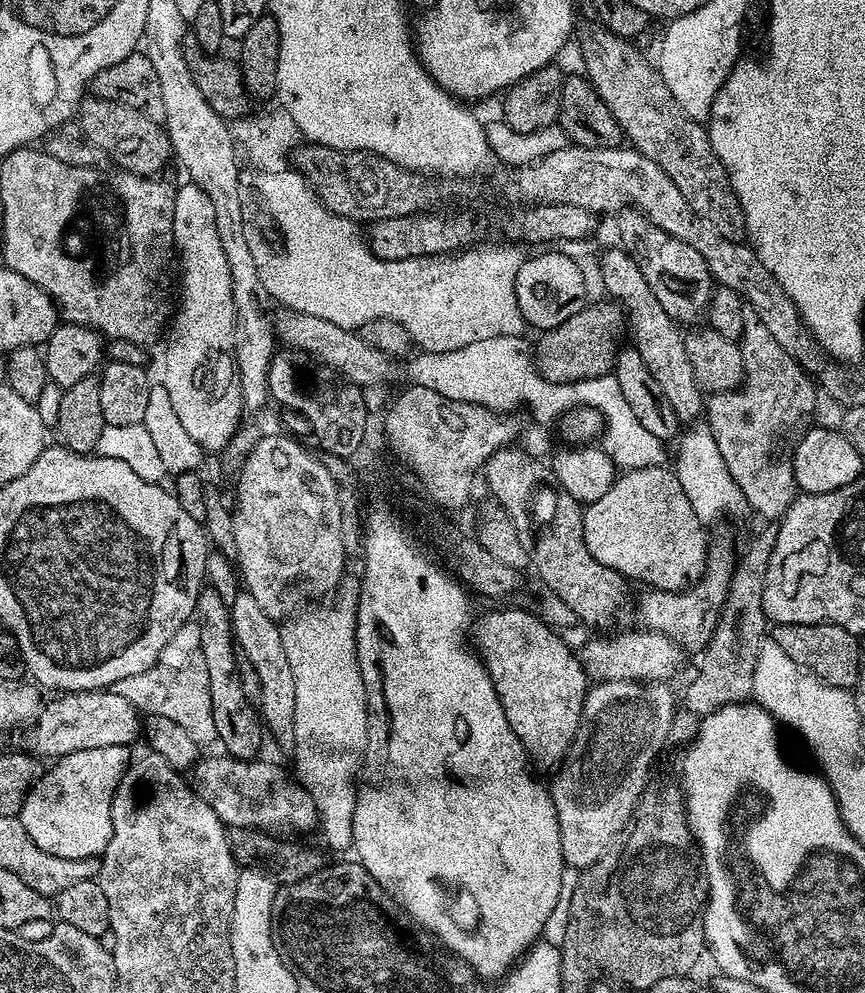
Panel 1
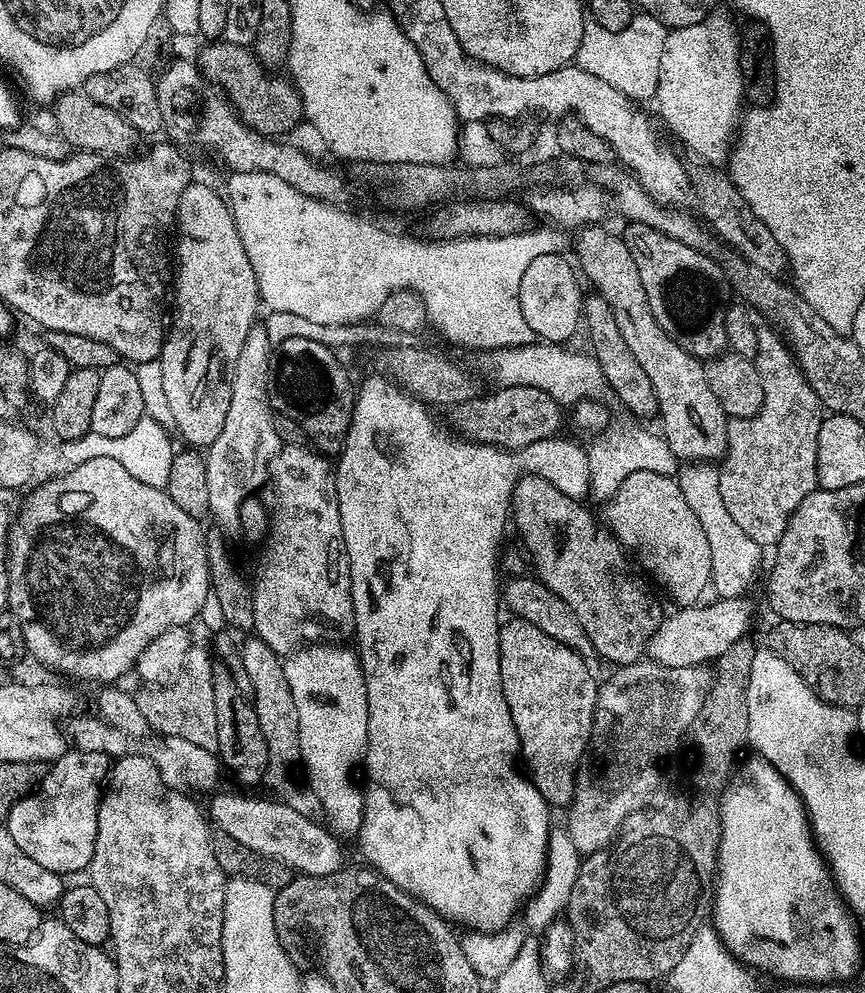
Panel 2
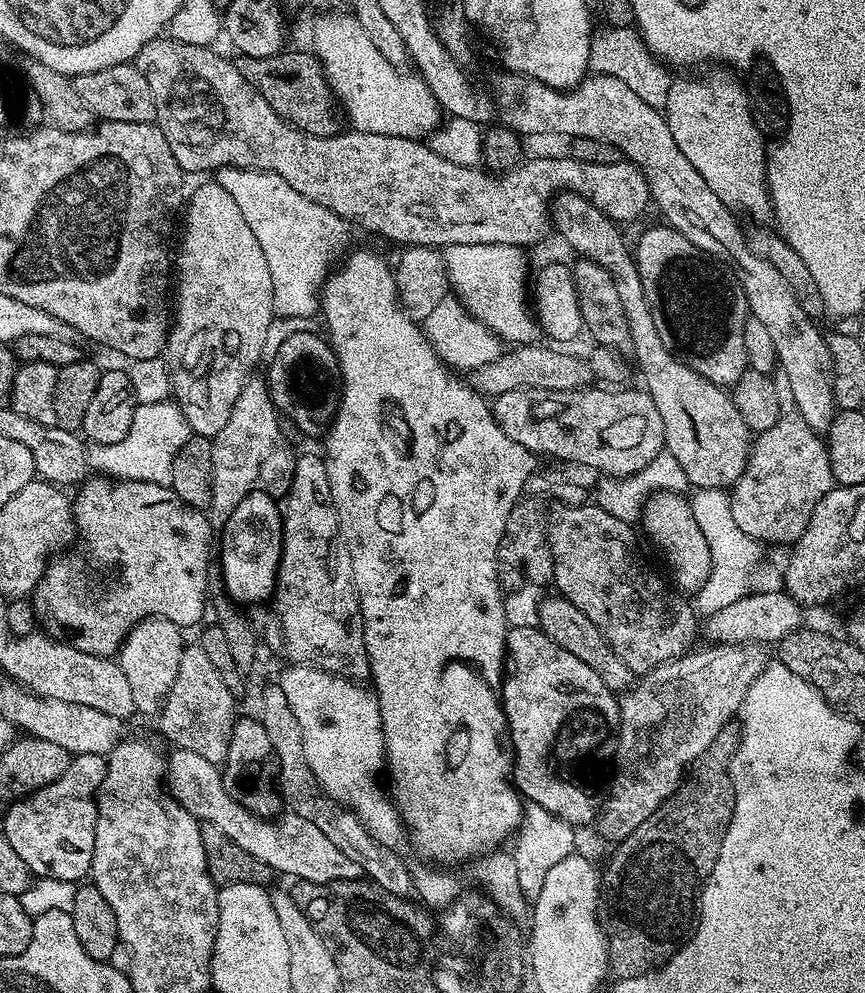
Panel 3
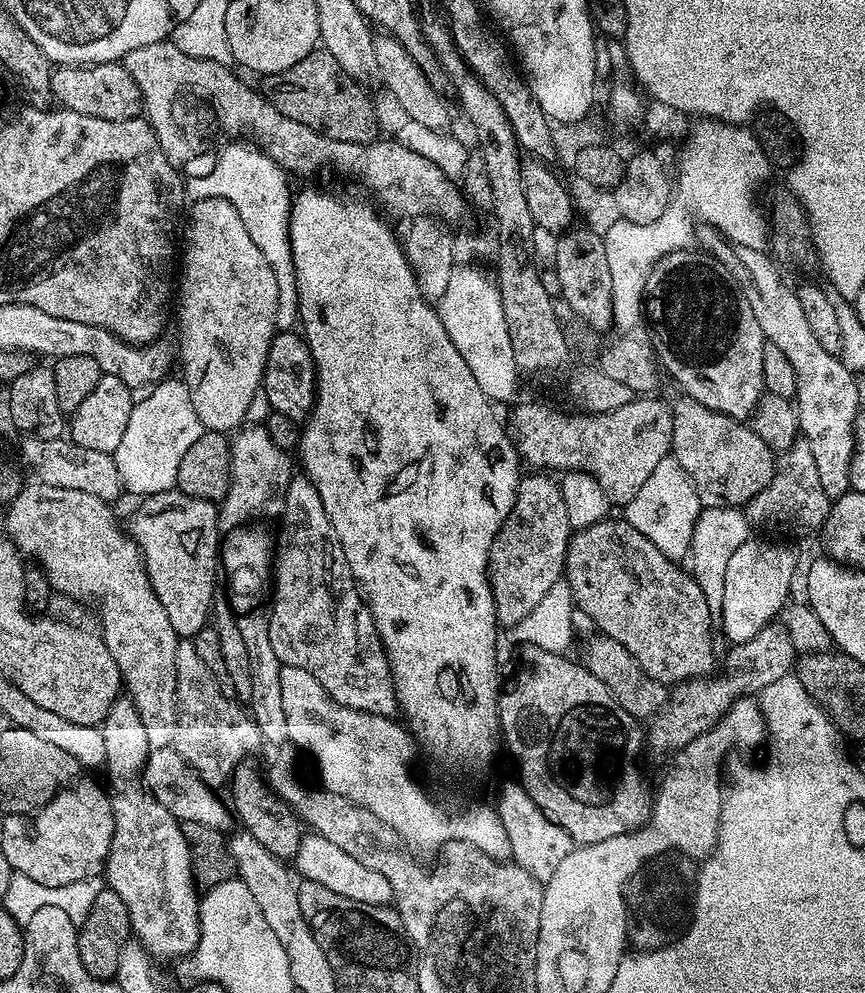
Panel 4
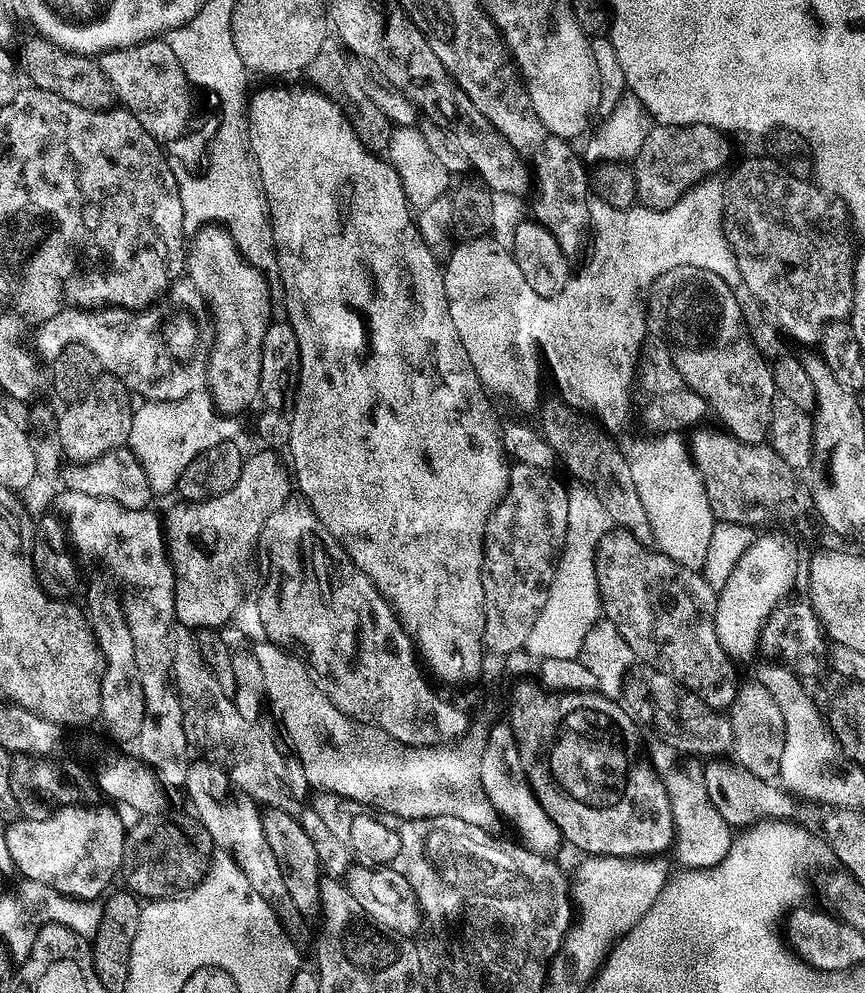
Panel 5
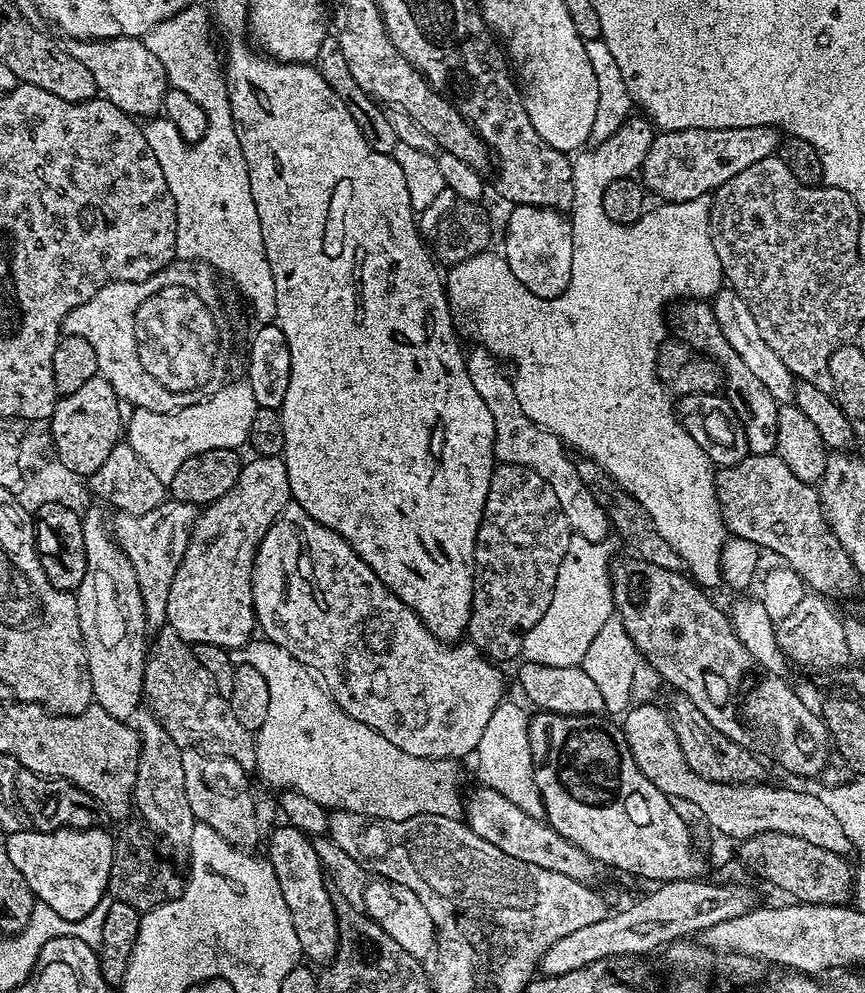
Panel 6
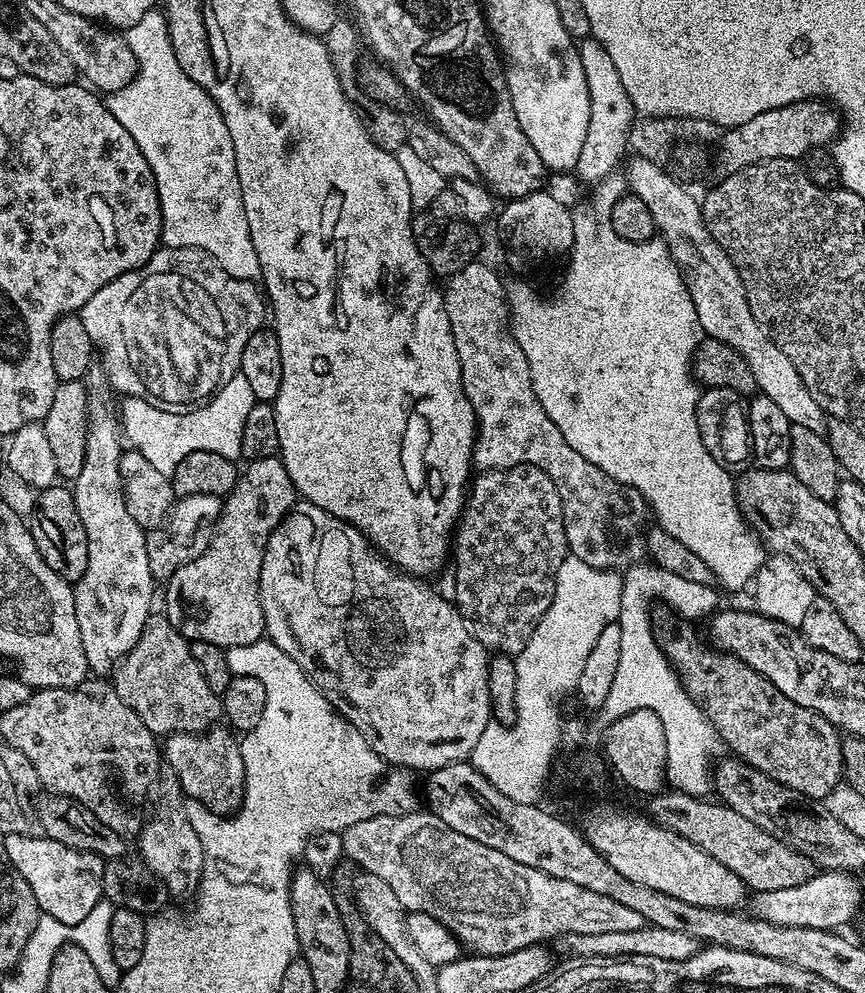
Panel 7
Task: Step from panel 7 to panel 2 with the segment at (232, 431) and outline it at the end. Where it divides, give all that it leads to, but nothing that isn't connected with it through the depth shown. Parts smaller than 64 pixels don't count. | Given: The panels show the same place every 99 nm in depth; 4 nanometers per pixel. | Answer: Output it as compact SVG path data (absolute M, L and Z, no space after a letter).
M145 415L134 425L134 430L122 434L121 437L104 438L102 434L90 431L82 438L67 441L63 445L64 456L69 465L85 464L90 458L112 458L114 462L122 462L122 467L129 474L134 474L138 482L146 482L146 486L165 489L170 478L170 466L174 455L174 447L168 438L169 431L158 422Z

